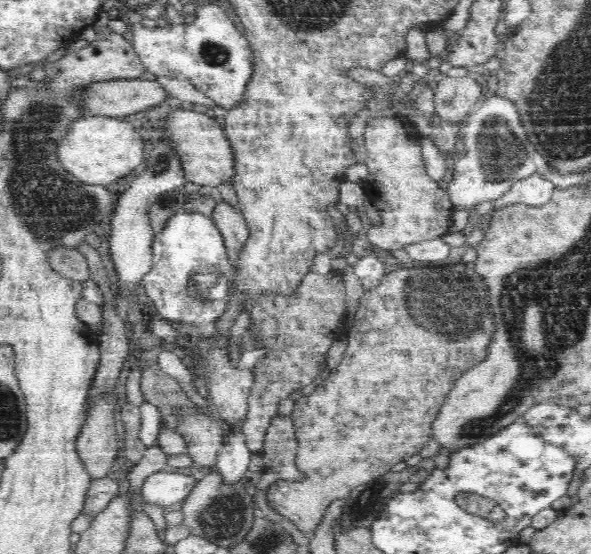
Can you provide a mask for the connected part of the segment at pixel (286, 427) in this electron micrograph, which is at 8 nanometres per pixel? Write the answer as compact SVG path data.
M275 416L270 420L264 447L259 451L264 460L264 468L257 490L267 490L285 480L298 483L305 480L307 474L301 472L295 463L298 451L295 429L289 416Z

